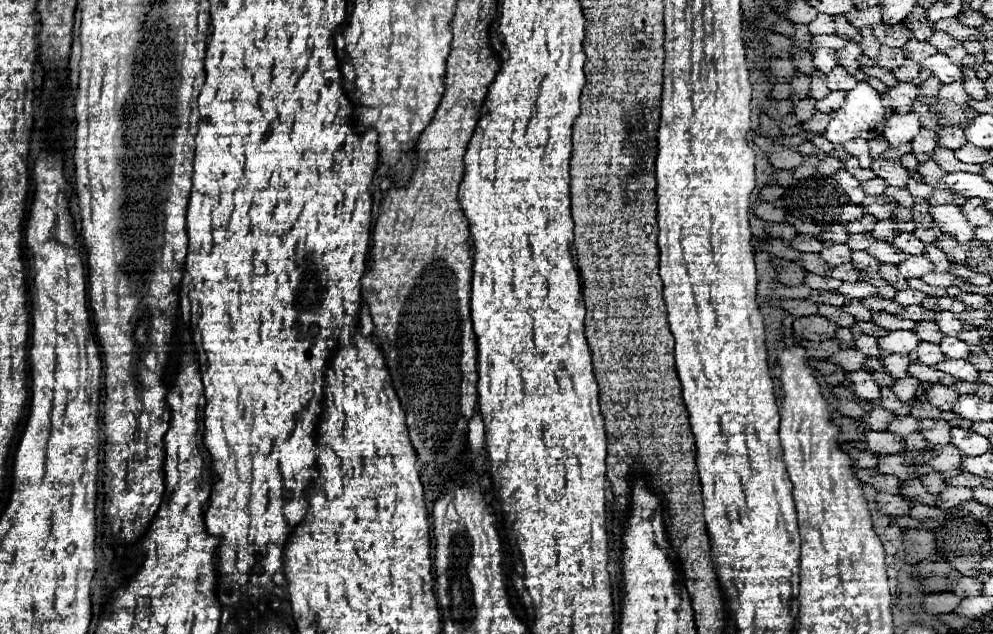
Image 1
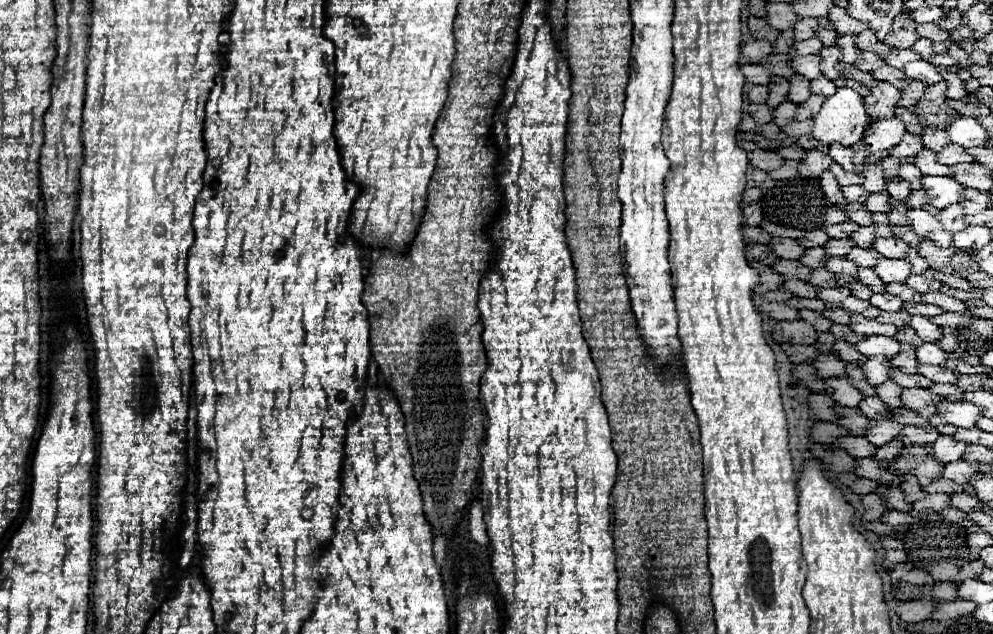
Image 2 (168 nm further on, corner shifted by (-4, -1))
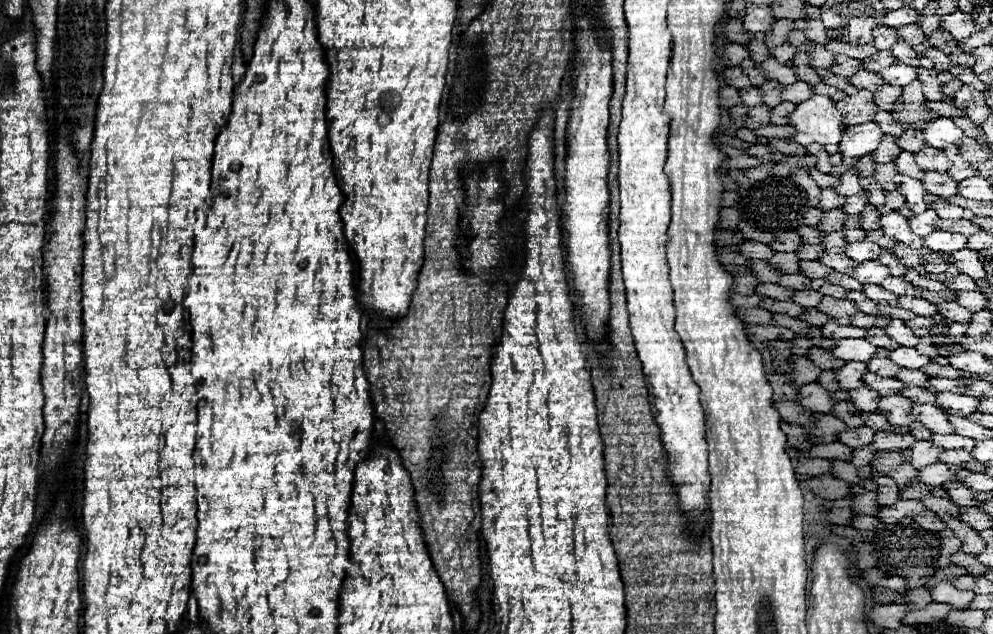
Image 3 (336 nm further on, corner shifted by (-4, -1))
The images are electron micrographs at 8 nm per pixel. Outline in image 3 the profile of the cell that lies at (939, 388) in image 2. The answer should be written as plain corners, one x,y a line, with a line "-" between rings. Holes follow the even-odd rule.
902,388
900,390
900,394
904,396
904,398
908,398
908,400
912,400
912,402
920,402
920,404
924,404
924,402
930,402
930,404
934,404
934,394
930,392
930,390
926,390
926,388

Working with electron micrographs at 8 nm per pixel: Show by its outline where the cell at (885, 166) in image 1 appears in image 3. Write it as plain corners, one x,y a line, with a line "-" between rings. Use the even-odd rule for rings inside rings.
846,170
842,176
840,176
840,184
834,188
836,194
840,196
852,196
852,194
862,194
862,186
858,182
858,174
854,170

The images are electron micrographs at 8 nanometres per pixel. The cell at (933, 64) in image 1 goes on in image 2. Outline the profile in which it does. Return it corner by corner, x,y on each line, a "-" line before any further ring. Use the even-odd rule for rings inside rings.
918,60
918,62
910,62
902,68
906,72
906,76
914,78
914,80
922,80
926,84
936,84
942,82
942,74
938,72
938,68
934,64
928,64
926,60

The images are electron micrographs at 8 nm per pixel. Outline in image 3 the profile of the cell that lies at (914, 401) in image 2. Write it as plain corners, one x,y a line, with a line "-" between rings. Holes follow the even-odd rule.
900,394
882,398
878,404
878,412
884,414
892,426
908,426
910,424
910,400

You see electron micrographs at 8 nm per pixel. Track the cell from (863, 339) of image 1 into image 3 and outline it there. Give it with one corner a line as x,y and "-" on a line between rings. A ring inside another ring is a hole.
810,348
806,356
808,356
818,368
822,368
822,370
836,370
836,368
840,368
840,366
846,364
844,360
834,358
830,352
826,352
826,350
822,350
822,348

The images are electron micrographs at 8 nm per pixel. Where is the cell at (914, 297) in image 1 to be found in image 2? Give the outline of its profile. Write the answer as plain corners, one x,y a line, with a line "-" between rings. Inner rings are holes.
874,294
870,298
870,304
880,308
880,310
886,310
886,312
896,312
896,310
902,310
904,306
904,300
900,296
894,296
894,294

